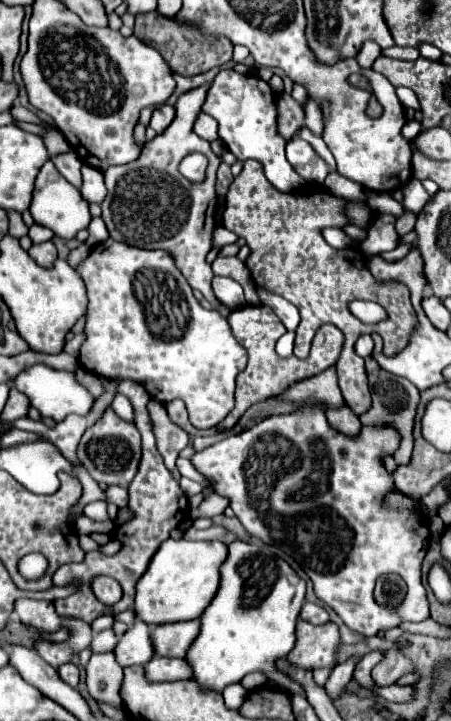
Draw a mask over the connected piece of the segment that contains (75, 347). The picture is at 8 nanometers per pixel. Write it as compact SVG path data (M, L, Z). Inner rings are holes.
M80 332L79 334L75 335L70 341L66 342L63 350L68 354L77 357L84 340L86 340L86 334L84 334L84 332Z

